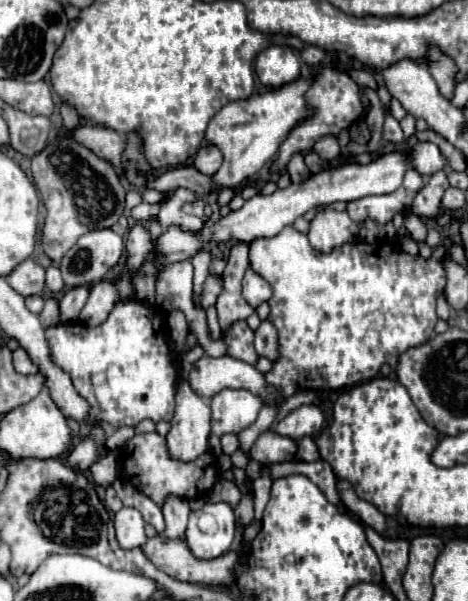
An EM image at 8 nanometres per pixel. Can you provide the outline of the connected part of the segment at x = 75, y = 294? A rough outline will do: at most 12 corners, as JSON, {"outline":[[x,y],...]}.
{"outline":[[73,287],[61,299],[61,321],[75,321],[87,287]]}

